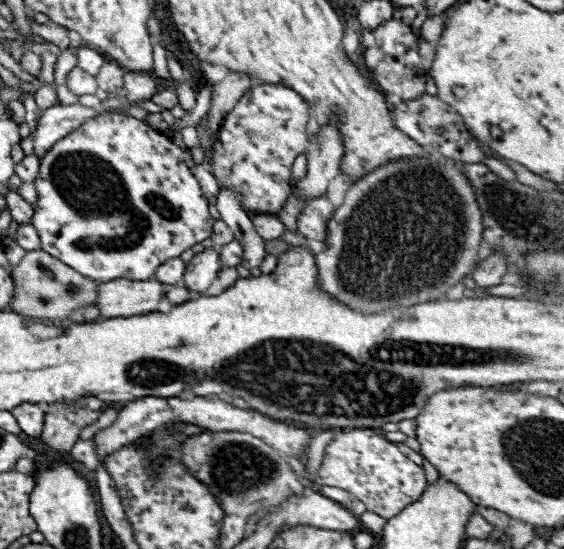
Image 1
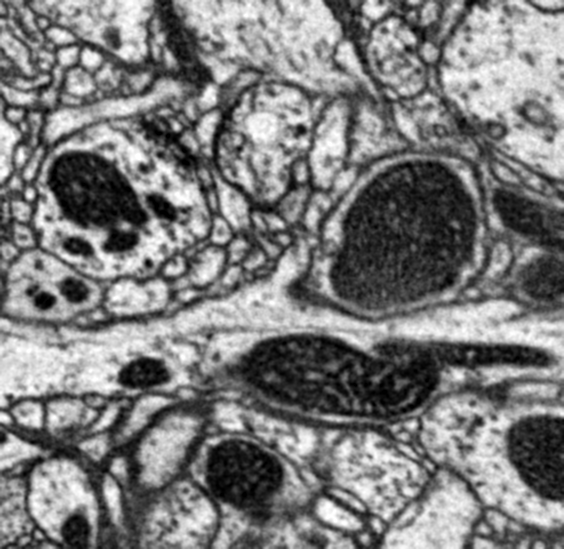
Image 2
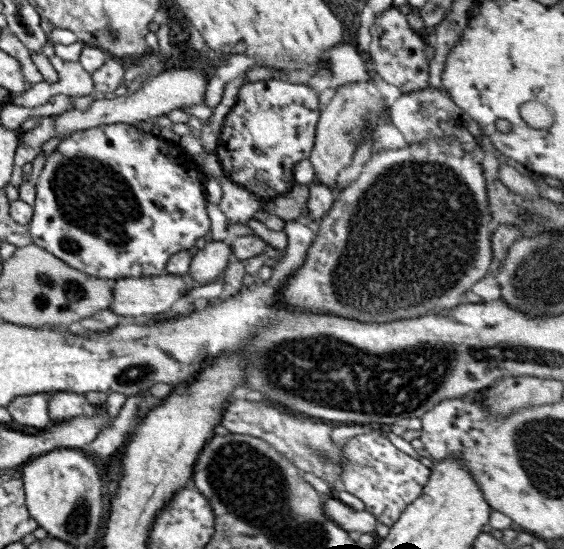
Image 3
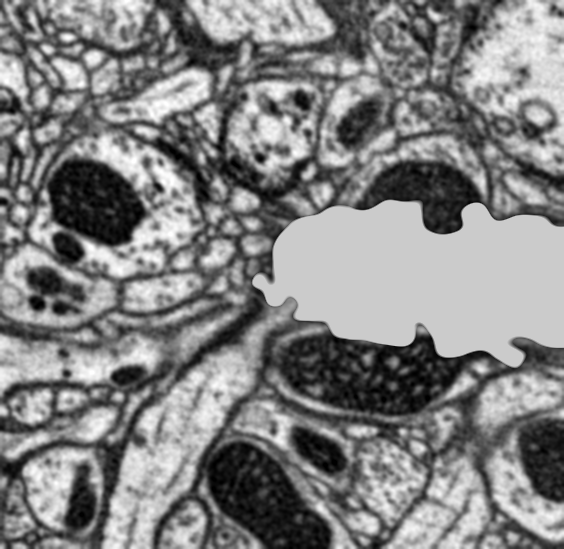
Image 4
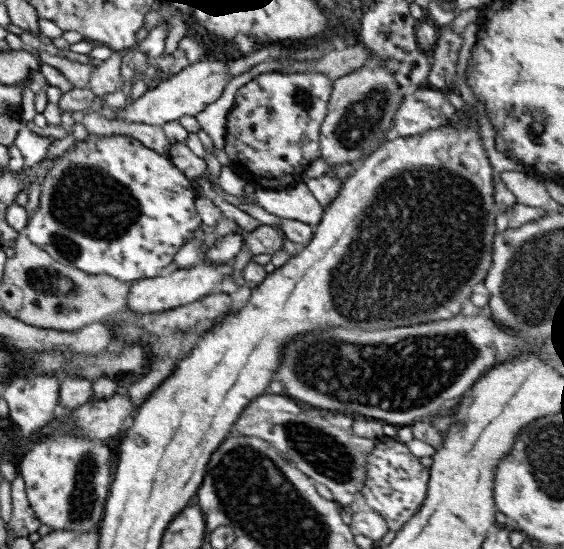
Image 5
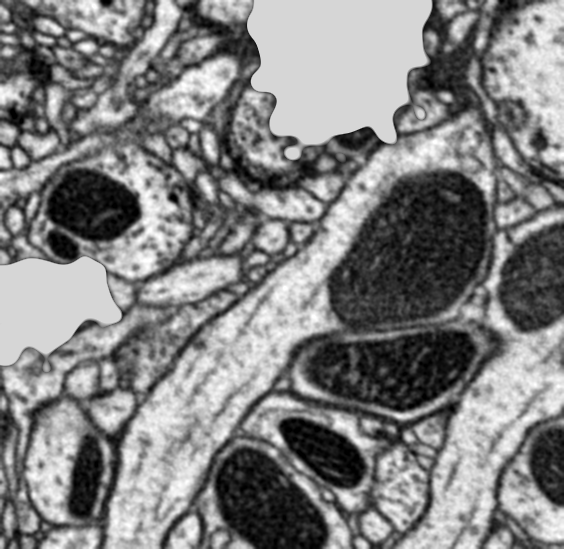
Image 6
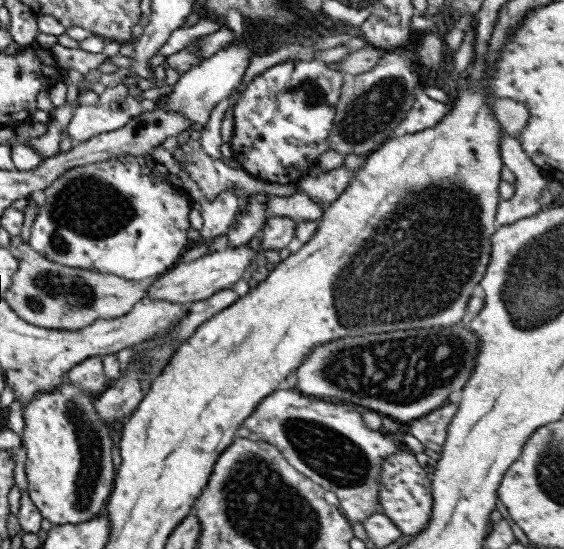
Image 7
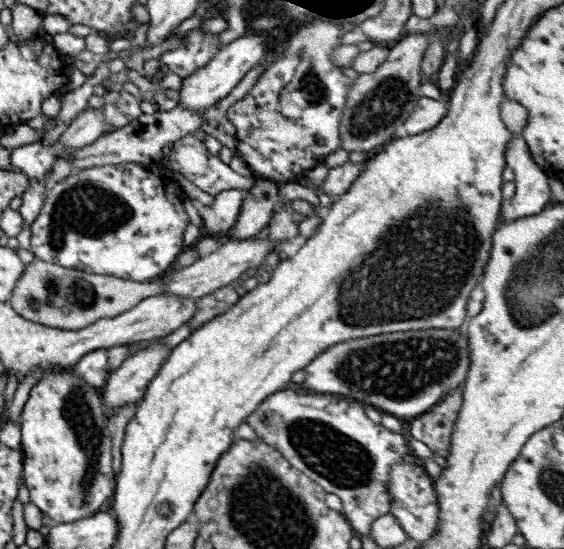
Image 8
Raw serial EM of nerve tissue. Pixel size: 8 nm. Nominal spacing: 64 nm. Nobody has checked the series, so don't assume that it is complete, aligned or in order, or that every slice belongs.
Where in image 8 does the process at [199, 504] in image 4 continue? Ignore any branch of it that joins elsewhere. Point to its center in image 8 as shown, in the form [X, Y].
[180, 542]

